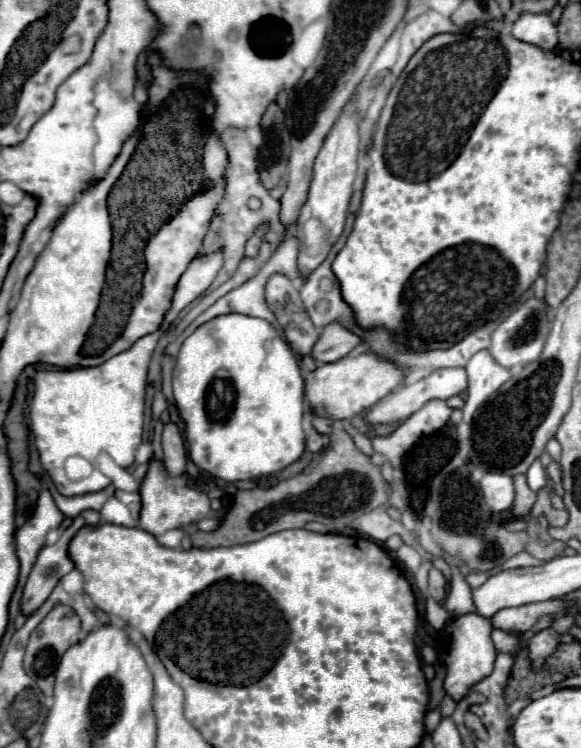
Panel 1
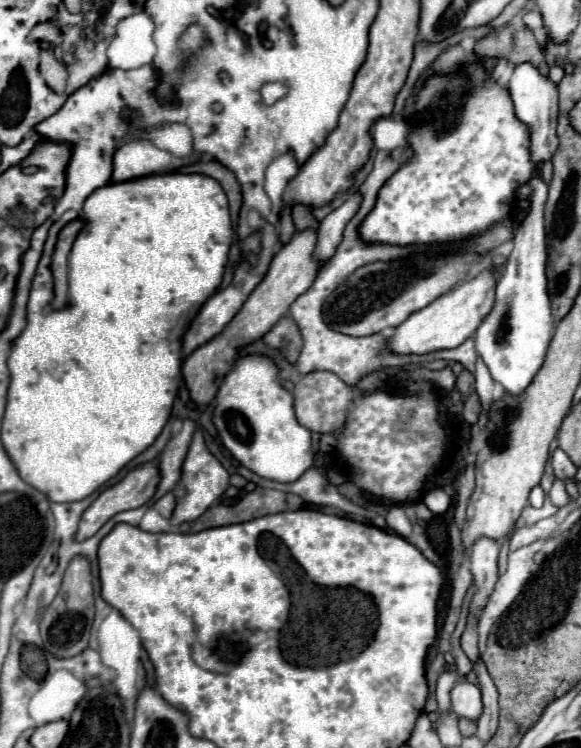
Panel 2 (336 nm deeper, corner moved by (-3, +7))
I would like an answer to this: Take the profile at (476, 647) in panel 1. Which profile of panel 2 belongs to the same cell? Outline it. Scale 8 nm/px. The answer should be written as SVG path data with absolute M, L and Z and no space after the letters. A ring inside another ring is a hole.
M468 681L456 683L450 691L452 699L452 709L458 717L468 717L476 721L482 713L482 699L480 699L480 689Z

